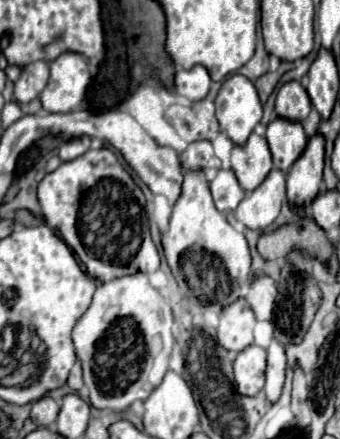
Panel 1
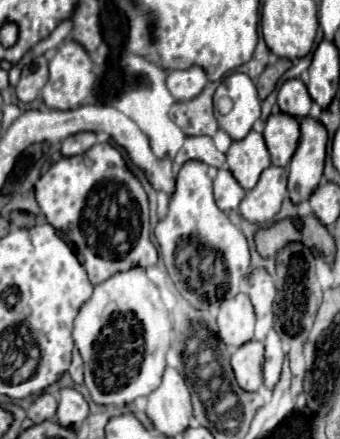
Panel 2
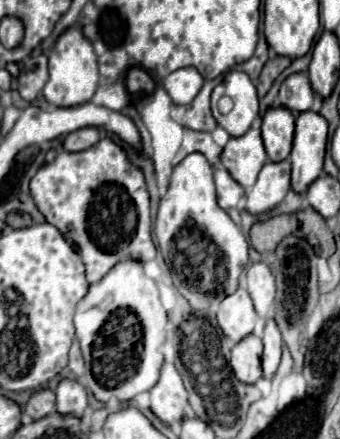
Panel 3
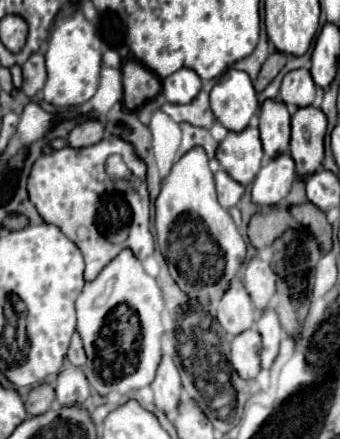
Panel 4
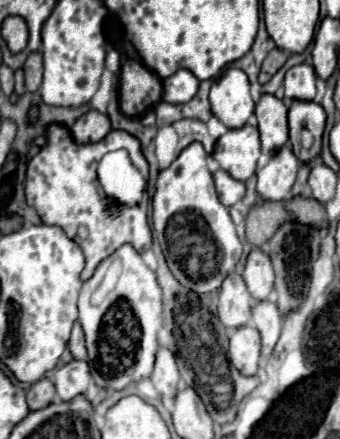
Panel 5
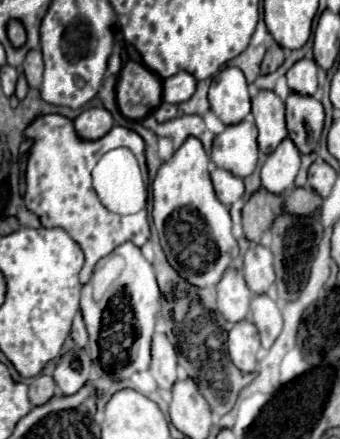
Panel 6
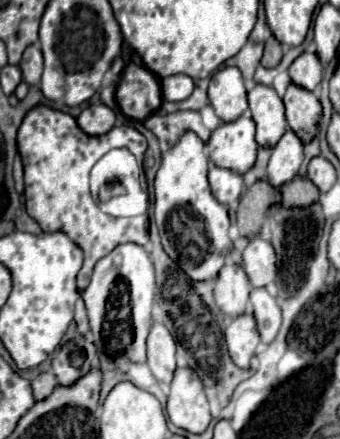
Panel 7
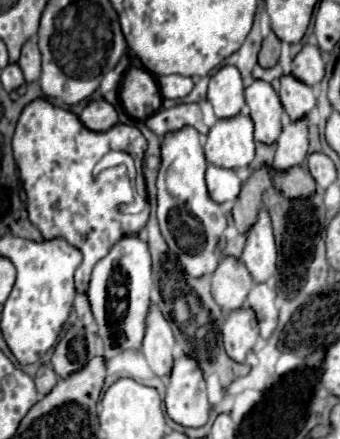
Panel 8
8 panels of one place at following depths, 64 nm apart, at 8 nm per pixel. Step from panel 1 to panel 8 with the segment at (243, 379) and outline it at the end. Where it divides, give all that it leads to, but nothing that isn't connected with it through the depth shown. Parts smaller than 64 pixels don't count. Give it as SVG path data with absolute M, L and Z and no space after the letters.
M252 308L232 310L224 322L222 338L226 354L236 362L244 362L258 338L258 320Z

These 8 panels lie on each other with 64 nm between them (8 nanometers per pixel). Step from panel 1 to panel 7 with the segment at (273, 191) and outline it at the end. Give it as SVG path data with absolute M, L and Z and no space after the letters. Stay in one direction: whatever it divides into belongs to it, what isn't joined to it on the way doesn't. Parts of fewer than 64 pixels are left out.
M288 128L272 150L266 180L274 188L280 188L280 184L284 184L284 182L292 180L292 176L296 176L302 160L304 160L304 142L300 140L300 136L294 130Z

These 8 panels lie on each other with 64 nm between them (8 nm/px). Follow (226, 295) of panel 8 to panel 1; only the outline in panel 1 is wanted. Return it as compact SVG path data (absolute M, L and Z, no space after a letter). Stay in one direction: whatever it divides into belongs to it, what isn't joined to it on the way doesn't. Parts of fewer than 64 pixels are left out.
M244 298L228 304L220 314L218 324L218 344L226 350L240 352L254 342L254 312Z

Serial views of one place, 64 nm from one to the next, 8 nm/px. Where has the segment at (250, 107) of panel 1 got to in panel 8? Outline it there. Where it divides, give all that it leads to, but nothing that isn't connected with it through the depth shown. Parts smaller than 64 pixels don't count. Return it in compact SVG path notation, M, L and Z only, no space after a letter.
M222 66L216 74L212 74L208 84L208 100L214 106L214 114L218 118L236 116L242 110L244 102L244 86L240 72L234 66Z

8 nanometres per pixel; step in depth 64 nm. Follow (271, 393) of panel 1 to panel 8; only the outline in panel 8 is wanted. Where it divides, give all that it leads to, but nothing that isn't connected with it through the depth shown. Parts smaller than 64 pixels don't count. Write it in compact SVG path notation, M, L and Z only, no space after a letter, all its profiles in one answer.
M254 284L248 294L248 306L256 312L262 338L268 338L278 324L278 308L274 304L276 292L268 284Z

